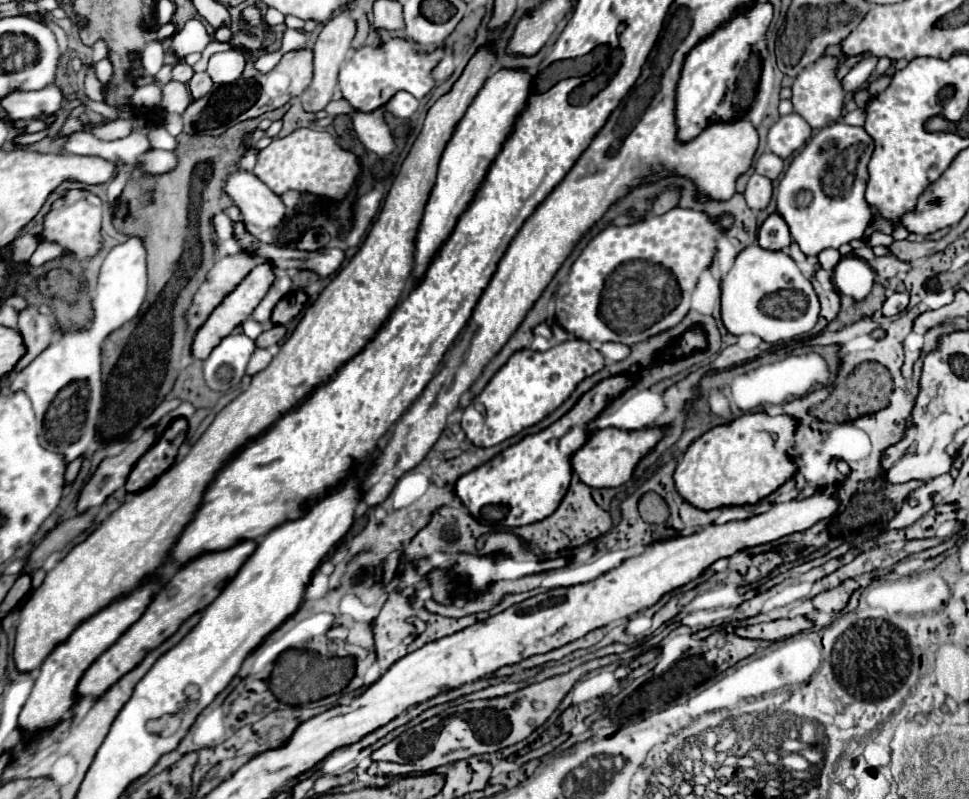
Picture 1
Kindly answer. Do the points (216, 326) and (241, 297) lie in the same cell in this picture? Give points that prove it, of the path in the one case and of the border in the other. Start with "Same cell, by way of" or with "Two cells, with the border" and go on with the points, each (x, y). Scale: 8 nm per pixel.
Same cell, by way of (230, 313)

